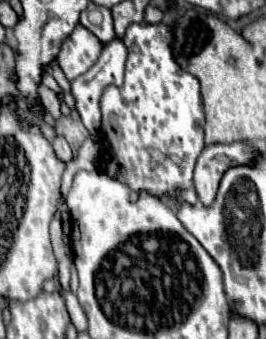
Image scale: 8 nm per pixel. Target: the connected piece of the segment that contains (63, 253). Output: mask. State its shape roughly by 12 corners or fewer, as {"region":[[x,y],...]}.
{"region":[[61,211],[51,221],[51,243],[59,261],[59,283],[69,291],[70,248],[61,237]]}

